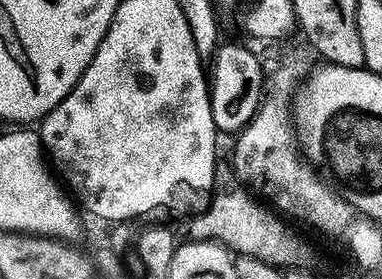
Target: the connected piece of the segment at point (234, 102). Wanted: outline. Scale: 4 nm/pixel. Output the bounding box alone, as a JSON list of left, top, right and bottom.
[209,44,265,134]

